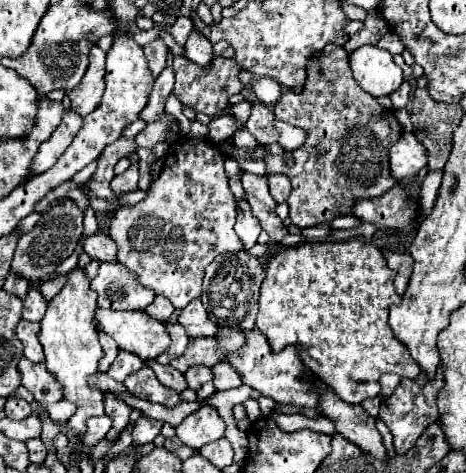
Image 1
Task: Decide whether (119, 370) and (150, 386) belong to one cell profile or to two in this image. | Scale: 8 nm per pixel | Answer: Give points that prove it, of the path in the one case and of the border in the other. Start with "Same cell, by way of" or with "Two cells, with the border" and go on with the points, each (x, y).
Two cells, with the border (124, 382), (132, 373), (139, 372), (139, 370), (143, 368), (145, 362)

